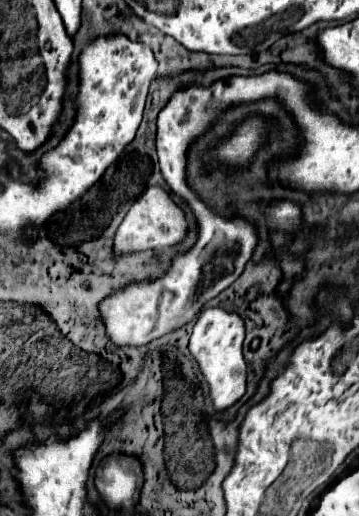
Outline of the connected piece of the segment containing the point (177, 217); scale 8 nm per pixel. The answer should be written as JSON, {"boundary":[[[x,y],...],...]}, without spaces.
{"boundary":[[[150,186],[132,204],[123,219],[121,228],[115,234],[113,244],[117,254],[155,250],[155,248],[173,248],[185,240],[187,230],[189,230],[189,222],[185,218],[185,212],[171,200],[171,196],[161,186]]]}

